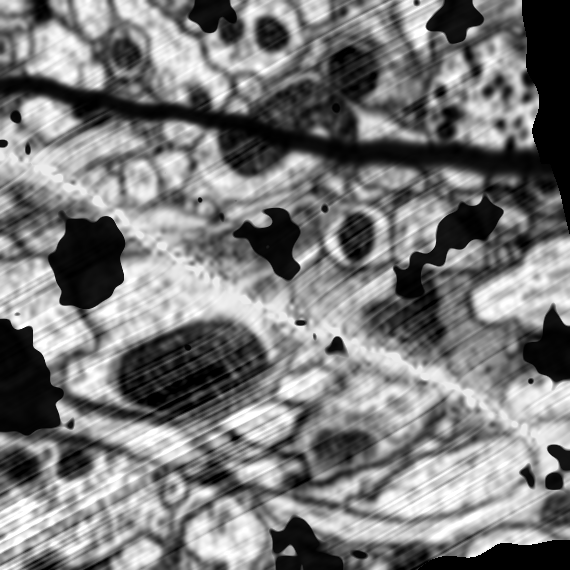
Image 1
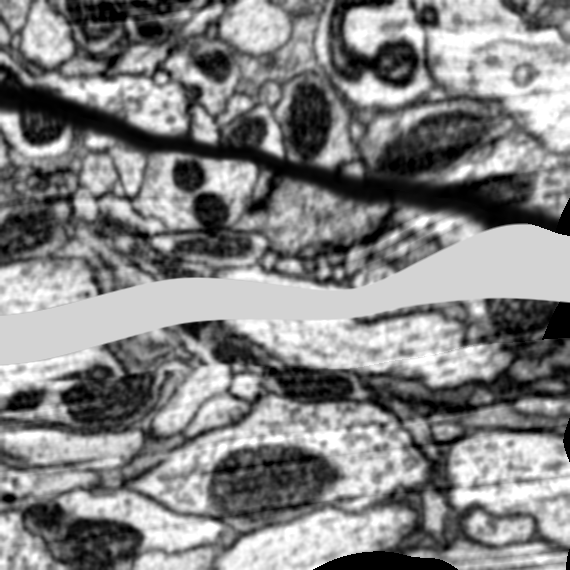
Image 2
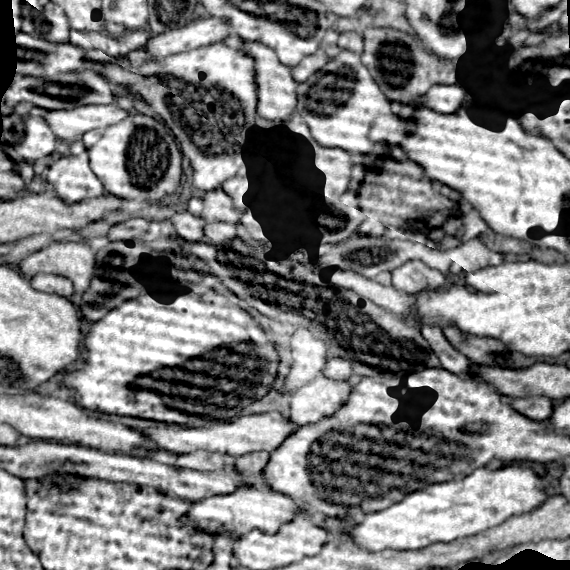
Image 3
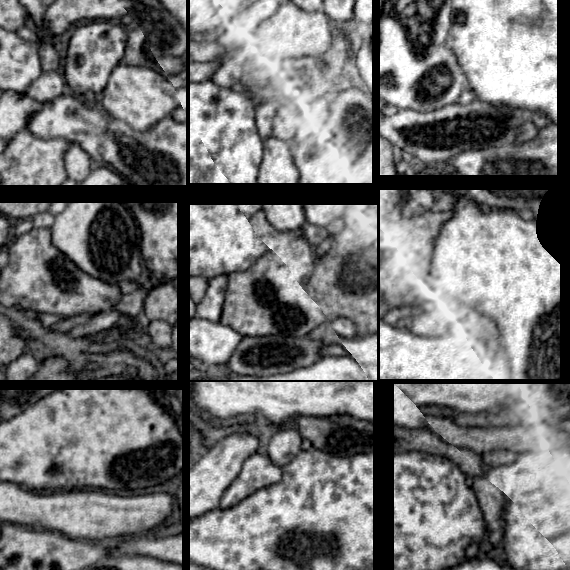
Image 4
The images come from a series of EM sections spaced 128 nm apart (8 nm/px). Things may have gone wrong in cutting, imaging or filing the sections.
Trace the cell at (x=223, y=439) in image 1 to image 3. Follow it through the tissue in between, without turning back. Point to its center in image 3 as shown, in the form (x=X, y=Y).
(x=200, y=461)

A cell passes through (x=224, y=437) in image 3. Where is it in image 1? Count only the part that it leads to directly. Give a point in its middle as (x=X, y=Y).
(x=267, y=423)

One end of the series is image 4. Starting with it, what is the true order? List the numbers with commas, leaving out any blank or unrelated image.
4, 2, 3, 1

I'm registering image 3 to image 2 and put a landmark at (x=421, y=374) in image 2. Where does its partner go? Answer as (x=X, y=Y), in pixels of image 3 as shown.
(x=509, y=341)

